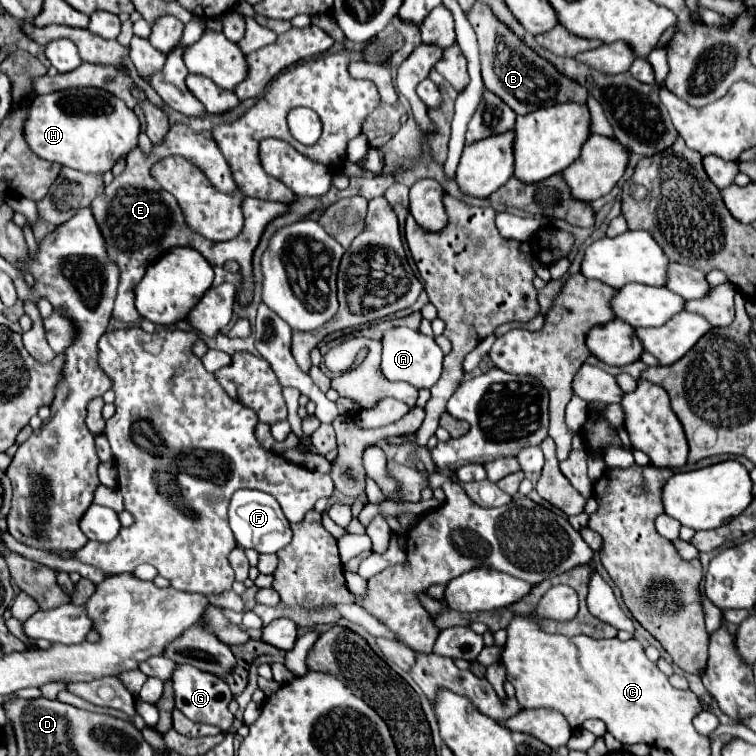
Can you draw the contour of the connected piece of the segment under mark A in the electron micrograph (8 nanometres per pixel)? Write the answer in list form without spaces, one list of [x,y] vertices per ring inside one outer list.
[[[394,327],[382,335],[382,373],[390,381],[404,381],[416,389],[430,389],[442,373],[442,351],[434,343],[434,337],[422,335],[408,327]]]

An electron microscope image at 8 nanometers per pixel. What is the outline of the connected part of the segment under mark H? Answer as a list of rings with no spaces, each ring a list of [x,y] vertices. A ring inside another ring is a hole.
[[[82,87],[38,95],[30,105],[24,135],[30,149],[46,161],[82,173],[106,173],[138,147],[140,129],[140,119],[120,97],[104,89]]]

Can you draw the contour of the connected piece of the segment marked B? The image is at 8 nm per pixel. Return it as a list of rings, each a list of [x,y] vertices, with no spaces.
[[[476,1],[466,17],[478,35],[484,85],[494,91],[506,105],[510,105],[516,115],[528,115],[540,109],[540,105],[554,105],[566,101],[586,103],[586,87],[562,75],[548,59],[540,57],[534,49],[530,49],[514,31],[498,21],[498,17],[486,3]]]

